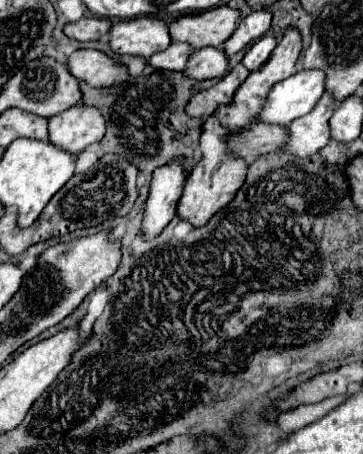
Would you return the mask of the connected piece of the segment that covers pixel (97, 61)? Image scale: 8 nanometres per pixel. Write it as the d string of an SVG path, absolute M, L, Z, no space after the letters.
M76 50L68 58L70 72L90 86L118 86L128 80L128 68L100 50Z

